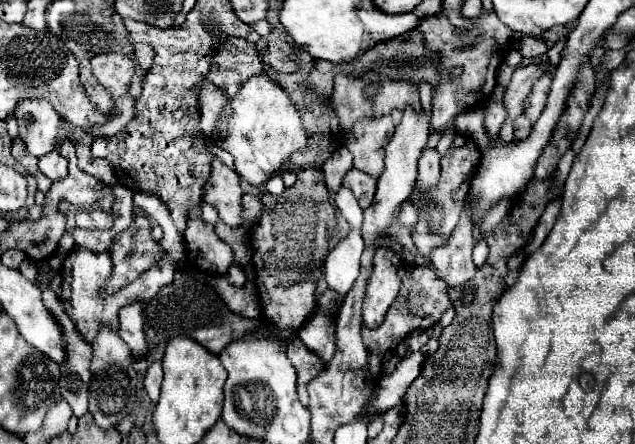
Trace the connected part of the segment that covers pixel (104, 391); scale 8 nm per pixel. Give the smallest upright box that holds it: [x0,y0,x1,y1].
[89,326,137,428]

